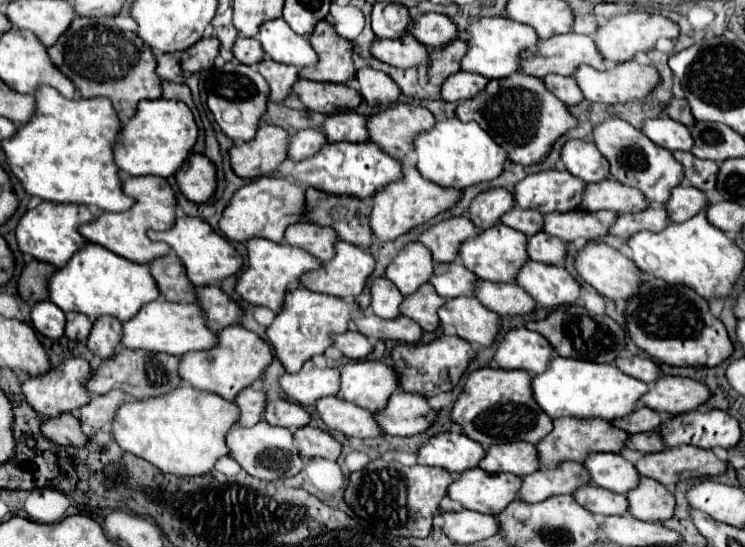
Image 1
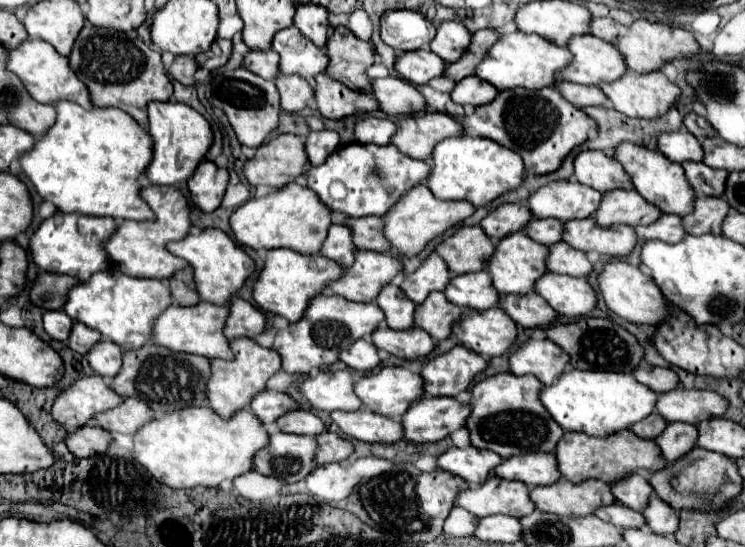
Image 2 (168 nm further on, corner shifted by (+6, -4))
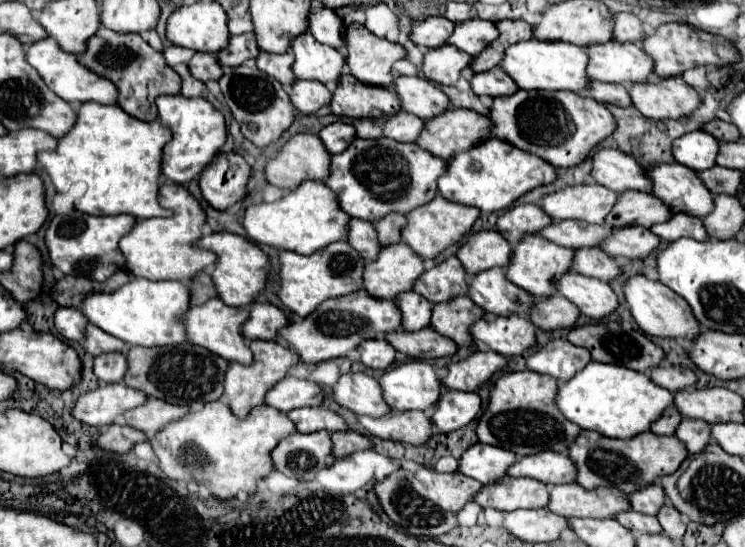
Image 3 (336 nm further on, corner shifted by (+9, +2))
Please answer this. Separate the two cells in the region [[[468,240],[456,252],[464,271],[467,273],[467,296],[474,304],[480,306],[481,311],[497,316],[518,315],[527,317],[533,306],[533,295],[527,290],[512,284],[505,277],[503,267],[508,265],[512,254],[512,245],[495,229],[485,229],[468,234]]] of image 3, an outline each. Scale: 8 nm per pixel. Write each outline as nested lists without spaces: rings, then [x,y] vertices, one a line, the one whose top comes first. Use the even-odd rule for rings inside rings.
[[[495,229],[468,234],[468,240],[456,252],[467,277],[494,267],[506,267],[512,254],[512,245]]]
[[[503,267],[474,274],[467,279],[467,286],[467,296],[486,315],[527,317],[533,306],[533,295],[508,281]]]

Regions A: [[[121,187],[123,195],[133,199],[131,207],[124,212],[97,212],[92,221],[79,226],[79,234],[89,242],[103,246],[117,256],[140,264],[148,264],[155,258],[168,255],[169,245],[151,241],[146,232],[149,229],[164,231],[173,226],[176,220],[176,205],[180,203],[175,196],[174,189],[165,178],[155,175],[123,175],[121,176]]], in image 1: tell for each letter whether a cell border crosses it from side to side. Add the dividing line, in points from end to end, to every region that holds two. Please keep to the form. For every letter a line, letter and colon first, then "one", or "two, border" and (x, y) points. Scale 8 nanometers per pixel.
A: one

